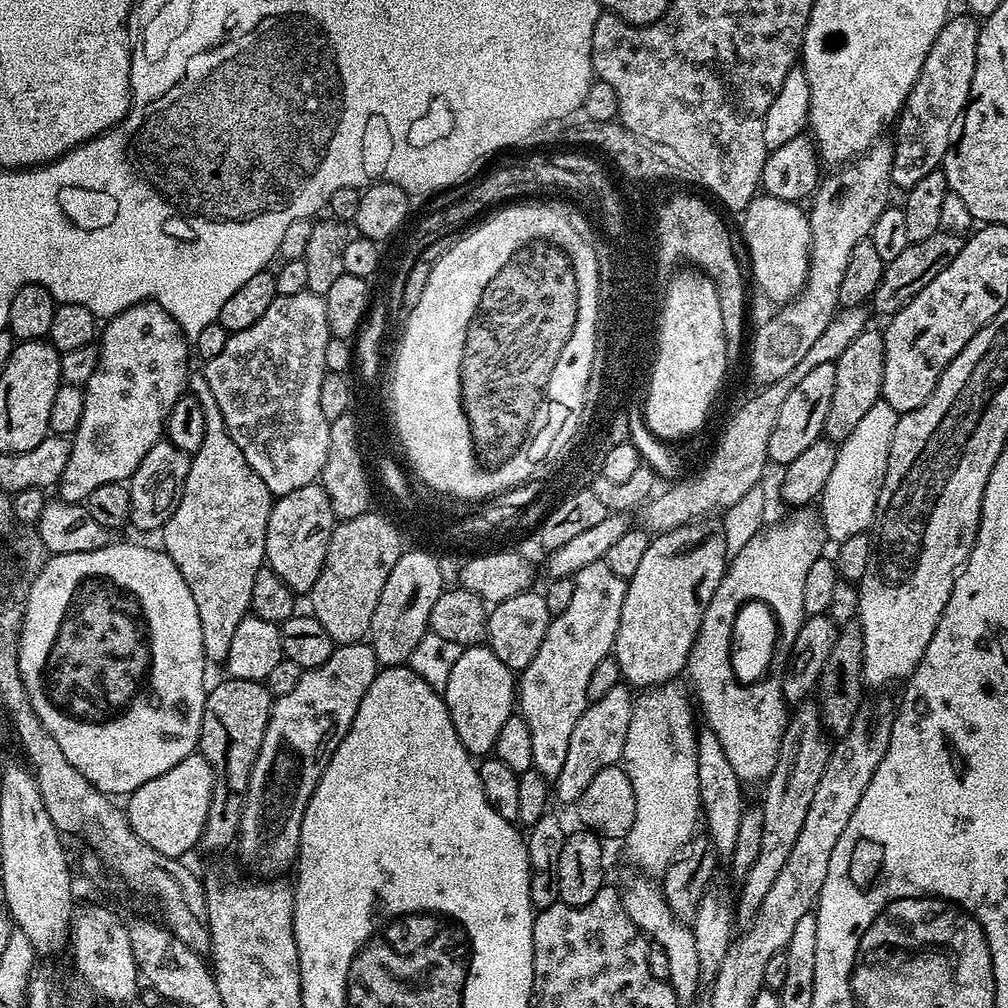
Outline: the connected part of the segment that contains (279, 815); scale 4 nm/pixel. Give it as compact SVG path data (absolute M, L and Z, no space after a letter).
M371 643L341 644L333 647L330 658L326 658L326 662L322 662L320 668L304 670L294 690L273 699L270 718L266 722L266 734L262 734L258 758L254 758L254 766L248 775L248 790L244 795L238 833L240 856L257 872L257 877L279 877L291 864L297 863L302 818L306 814L306 806L334 750L338 750L342 738L346 738L354 722L354 714L358 714L358 706L366 690L370 690L370 682L374 682L377 671L376 655Z

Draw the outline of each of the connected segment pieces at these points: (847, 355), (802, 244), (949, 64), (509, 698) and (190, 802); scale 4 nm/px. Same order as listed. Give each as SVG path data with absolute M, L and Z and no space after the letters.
M865 330L842 350L835 360L834 394L830 398L829 410L826 413L823 435L833 442L850 438L854 426L866 415L866 410L874 406L882 397L882 370L884 369L884 338L879 331Z
M767 194L752 197L742 213L744 244L752 263L752 276L768 300L783 306L804 288L810 262L810 222L808 213L795 200L783 200Z
M968 14L963 15L949 17L947 23L939 31L938 38L935 39L926 62L923 63L919 80L912 87L907 102L901 108L896 122L898 128L896 140L894 139L893 143L895 152L891 170L892 182L897 189L913 188L918 182L922 182L926 174L935 172L941 167L945 154L954 142L956 129L963 117L964 109L971 99L974 70L977 68L977 42L980 31L975 17Z
M474 644L465 647L454 663L442 695L462 746L466 746L473 758L484 758L495 749L506 718L514 715L518 704L518 680L492 648Z
M199 754L182 758L178 766L170 766L166 774L142 782L138 790L127 793L126 815L132 832L146 846L158 850L158 854L184 858L193 847L199 845L206 818L210 814L210 798L214 790L214 774L210 762Z

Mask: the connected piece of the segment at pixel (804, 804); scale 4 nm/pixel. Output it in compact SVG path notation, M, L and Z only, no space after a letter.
M812 702L799 705L788 717L776 765L763 785L762 846L759 847L758 858L738 884L738 895L734 900L734 920L737 925L751 924L762 906L762 901L766 899L770 886L774 886L778 874L782 874L782 866L786 866L786 858L790 858L794 842L798 842L802 822L806 822L806 810L810 810L810 801L814 798L814 790L818 790L822 770L826 770L829 751L830 737L824 731L819 707Z

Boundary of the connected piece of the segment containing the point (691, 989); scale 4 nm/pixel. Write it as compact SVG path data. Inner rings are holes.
M644 874L635 875L626 877L621 884L618 884L622 906L645 937L651 943L662 946L662 950L666 950L666 958L670 962L670 974L667 981L671 984L680 1005L691 1005L692 1001L697 999L699 992L696 991L702 983L698 966L698 950L694 947L694 934L691 927L685 921L678 919L674 910L670 910L664 897L663 887L657 881L656 884L652 881L655 879Z

